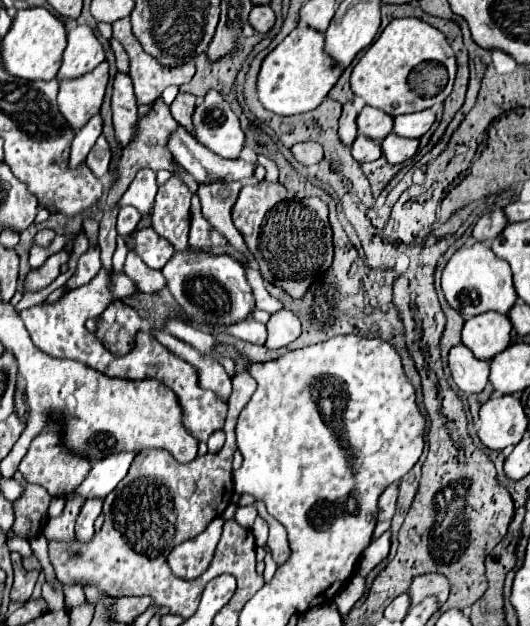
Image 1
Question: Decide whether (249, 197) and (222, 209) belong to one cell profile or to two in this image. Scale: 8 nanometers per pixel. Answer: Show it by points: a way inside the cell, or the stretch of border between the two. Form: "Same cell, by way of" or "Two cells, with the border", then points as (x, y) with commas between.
Two cells, with the border (243, 186), (232, 208), (232, 220), (234, 221), (234, 226), (244, 237), (251, 255), (254, 255), (256, 266)

